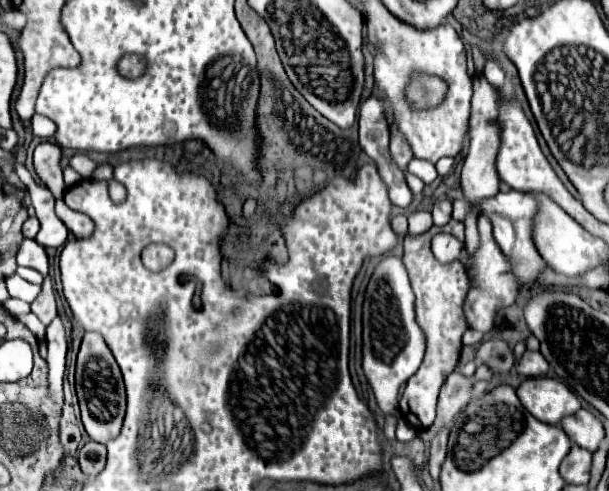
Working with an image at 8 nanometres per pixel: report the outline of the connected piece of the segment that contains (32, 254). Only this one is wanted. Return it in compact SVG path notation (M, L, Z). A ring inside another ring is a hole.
M23 239L21 247L19 247L19 253L17 253L17 263L23 265L23 267L37 269L43 275L49 273L47 251L35 239Z

